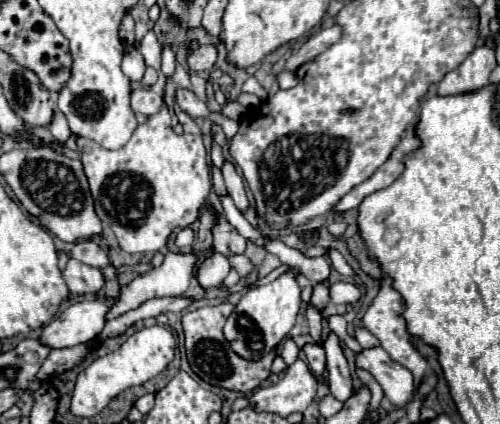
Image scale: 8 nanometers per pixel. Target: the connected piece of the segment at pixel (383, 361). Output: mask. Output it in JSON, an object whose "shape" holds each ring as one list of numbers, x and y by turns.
{"shape":[[371,347,357,353,355,367,369,371,373,379,383,387,385,397,397,407,403,407,415,391,413,375,409,373,409,369,397,365,381,347]]}

